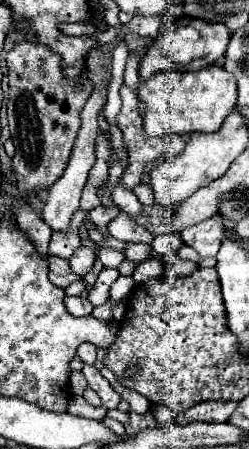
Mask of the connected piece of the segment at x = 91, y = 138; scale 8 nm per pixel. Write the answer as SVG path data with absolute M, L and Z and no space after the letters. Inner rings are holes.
M93 48L87 56L87 68L89 68L89 78L93 82L93 92L89 96L89 100L85 102L85 108L81 112L81 130L79 130L79 136L75 140L75 146L73 146L73 152L71 152L71 158L65 166L65 172L63 176L49 188L47 196L45 196L45 208L43 208L43 220L45 224L53 230L53 232L67 232L69 230L69 224L71 224L71 216L73 212L79 208L79 200L81 200L81 190L87 182L87 174L89 170L93 168L95 164L95 136L97 136L97 130L99 130L99 124L97 124L97 114L99 110L103 108L105 104L105 86L109 84L111 80L111 54L107 54L103 58L103 54ZM103 68L107 68L107 72L103 72Z

